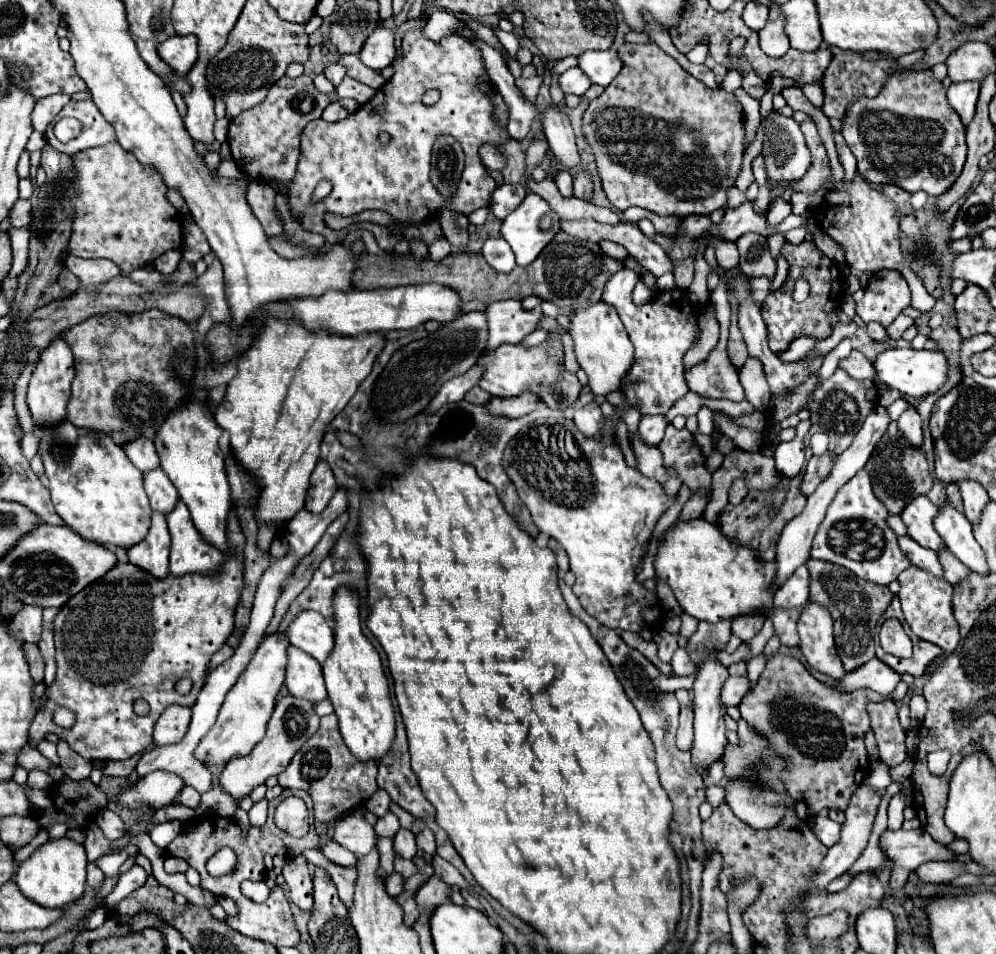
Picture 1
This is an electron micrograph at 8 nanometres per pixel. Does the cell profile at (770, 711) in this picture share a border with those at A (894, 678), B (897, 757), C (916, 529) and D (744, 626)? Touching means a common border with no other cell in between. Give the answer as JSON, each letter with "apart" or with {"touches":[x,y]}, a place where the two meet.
{"A":{"touches":[859,689]},"B":{"touches":[868,710]},"C":"apart","D":"apart"}

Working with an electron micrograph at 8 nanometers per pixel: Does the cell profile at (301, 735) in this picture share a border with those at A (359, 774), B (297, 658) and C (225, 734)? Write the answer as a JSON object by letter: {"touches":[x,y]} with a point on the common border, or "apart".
{"A":{"touches":[300,747]},"B":{"touches":[309,701]},"C":{"touches":[260,740]}}

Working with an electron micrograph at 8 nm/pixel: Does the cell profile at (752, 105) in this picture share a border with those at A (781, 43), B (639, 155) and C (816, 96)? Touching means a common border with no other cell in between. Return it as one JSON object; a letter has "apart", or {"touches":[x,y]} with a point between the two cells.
{"A":"apart","B":{"touches":[743,117]},"C":"apart"}

